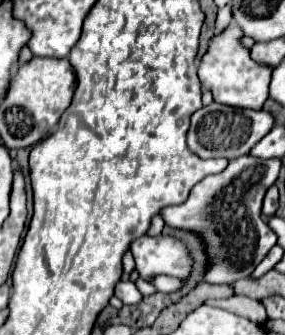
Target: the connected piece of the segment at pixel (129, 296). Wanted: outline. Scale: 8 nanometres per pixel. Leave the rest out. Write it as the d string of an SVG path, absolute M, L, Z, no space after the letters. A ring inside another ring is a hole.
M119 281L115 287L115 295L125 303L125 305L139 305L143 301L143 295L137 291L137 287L131 281Z

